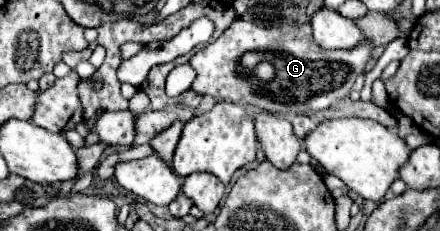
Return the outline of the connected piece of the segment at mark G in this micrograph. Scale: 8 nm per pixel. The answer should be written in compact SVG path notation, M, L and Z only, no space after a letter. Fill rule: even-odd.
M234 20L220 38L206 44L190 58L190 66L196 70L196 80L190 90L286 116L324 110L334 100L348 96L356 76L364 72L372 50L374 44L370 40L362 40L348 52L324 50L314 42L308 24L264 28L254 22ZM246 52L262 52L264 60L242 80L238 64L240 56Z

